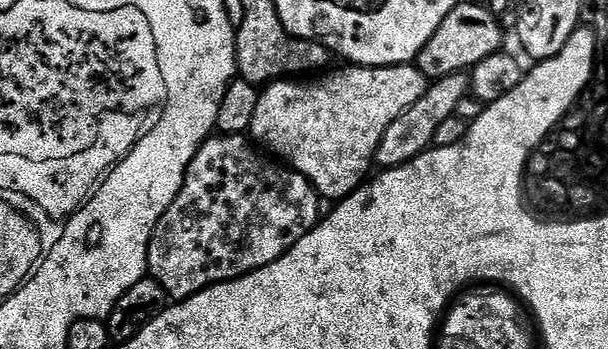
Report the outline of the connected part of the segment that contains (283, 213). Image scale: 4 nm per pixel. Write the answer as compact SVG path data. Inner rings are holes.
M212 135L208 137L207 140L204 141L203 146L199 148L197 155L193 159L193 163L189 163L181 191L177 195L177 199L173 199L173 203L169 203L165 215L161 215L161 219L157 223L157 227L151 236L149 251L147 252L147 271L150 280L156 281L156 283L166 291L168 298L174 299L175 301L184 301L185 298L197 295L209 287L220 285L226 281L236 281L239 277L249 275L253 271L257 271L261 267L273 263L277 259L281 259L281 255L288 253L314 225L319 224L321 220L321 212L319 213L321 198L319 194L316 193L315 186L312 185L307 178L296 173L294 169L284 167L274 160L271 160L272 162L266 161L262 155L264 156L246 136Z

